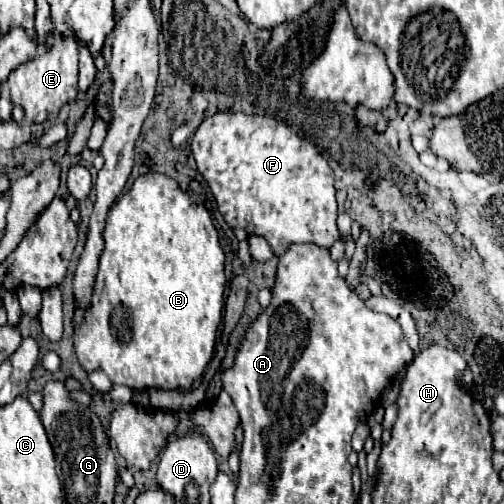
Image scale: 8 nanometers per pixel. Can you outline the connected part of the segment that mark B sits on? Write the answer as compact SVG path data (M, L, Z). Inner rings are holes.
M148 172L148 174L138 176L132 184L132 188L114 202L114 206L108 212L102 236L104 236L104 250L100 254L100 264L98 264L98 272L96 272L96 280L94 280L94 288L92 288L90 306L74 312L74 352L78 356L80 366L86 372L102 370L108 374L108 378L114 384L124 384L132 390L152 390L152 388L188 390L194 384L194 380L202 376L206 364L210 362L210 358L214 354L216 328L222 320L222 308L224 308L224 286L226 286L224 252L220 248L218 234L216 234L216 228L212 224L208 210L202 204L194 204L192 198L180 190L180 186L174 178L160 174L160 172Z

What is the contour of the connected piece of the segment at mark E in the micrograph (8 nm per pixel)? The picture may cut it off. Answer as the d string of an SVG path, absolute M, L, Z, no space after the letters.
M66 36L60 44L46 50L42 56L26 62L8 76L10 98L26 112L26 122L42 124L50 112L58 112L62 104L70 102L78 92L78 42Z

